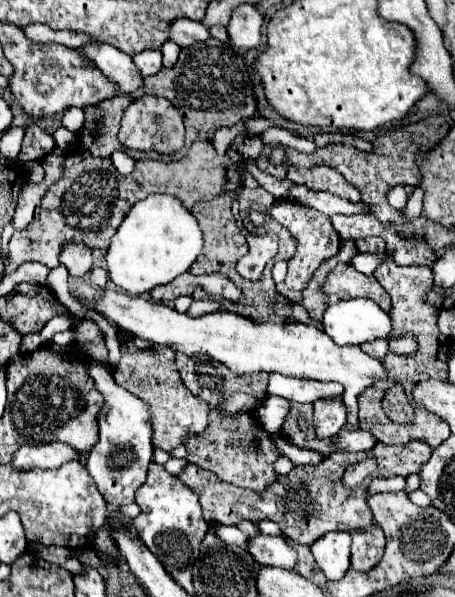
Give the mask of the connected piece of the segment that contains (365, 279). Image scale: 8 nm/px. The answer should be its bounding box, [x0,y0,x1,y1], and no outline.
[324,264,390,312]

